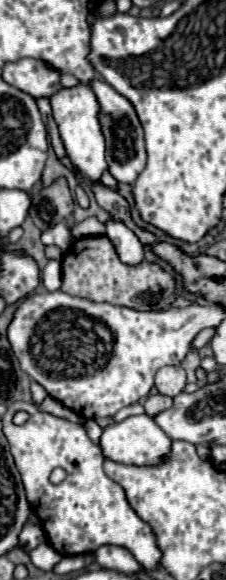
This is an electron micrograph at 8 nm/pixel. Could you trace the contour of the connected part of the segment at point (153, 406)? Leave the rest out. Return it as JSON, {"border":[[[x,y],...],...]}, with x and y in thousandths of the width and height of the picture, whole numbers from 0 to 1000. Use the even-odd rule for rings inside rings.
{"border":[[[677,679],[677,683],[659,683],[659,686],[642,690],[633,703],[642,703],[642,714],[650,714],[650,717],[686,721],[686,714],[757,703],[757,697],[765,697],[765,686],[721,683],[721,679]]]}

